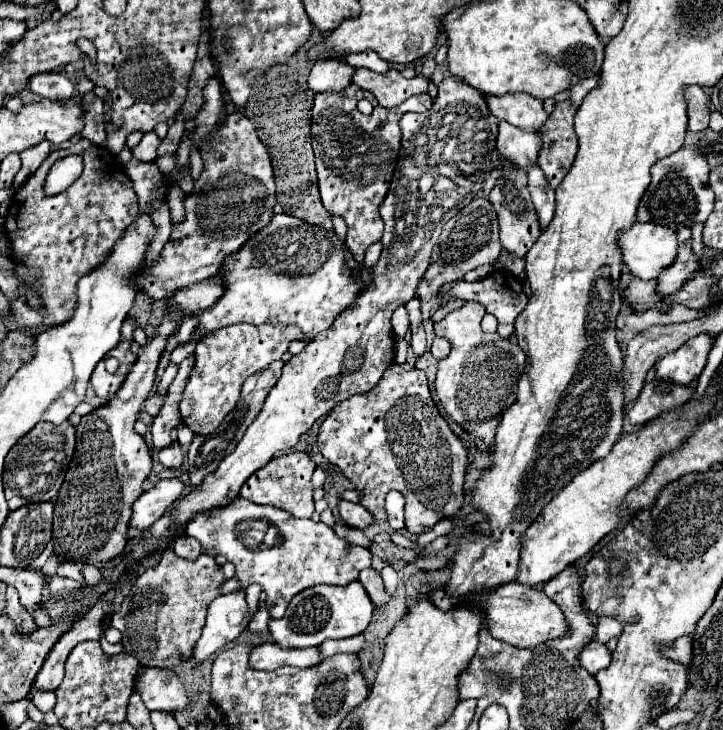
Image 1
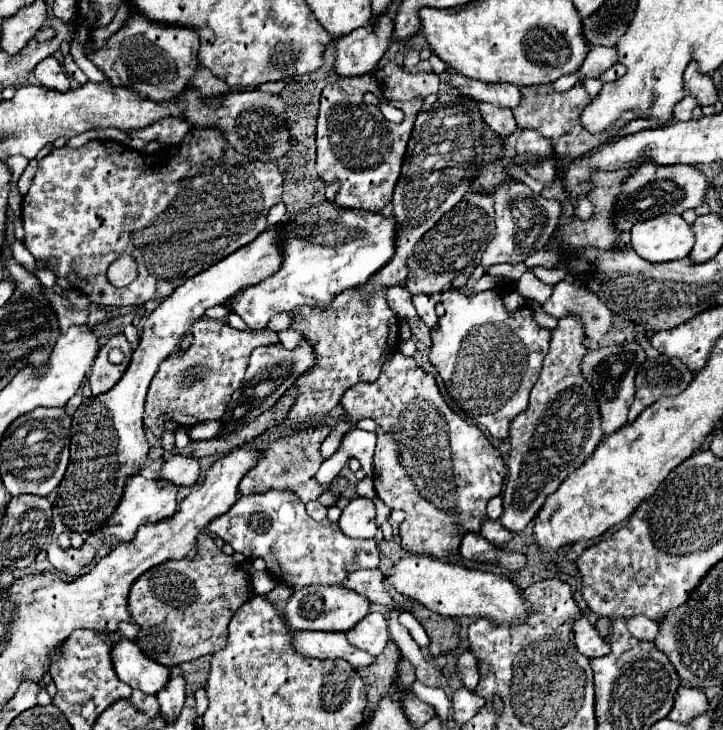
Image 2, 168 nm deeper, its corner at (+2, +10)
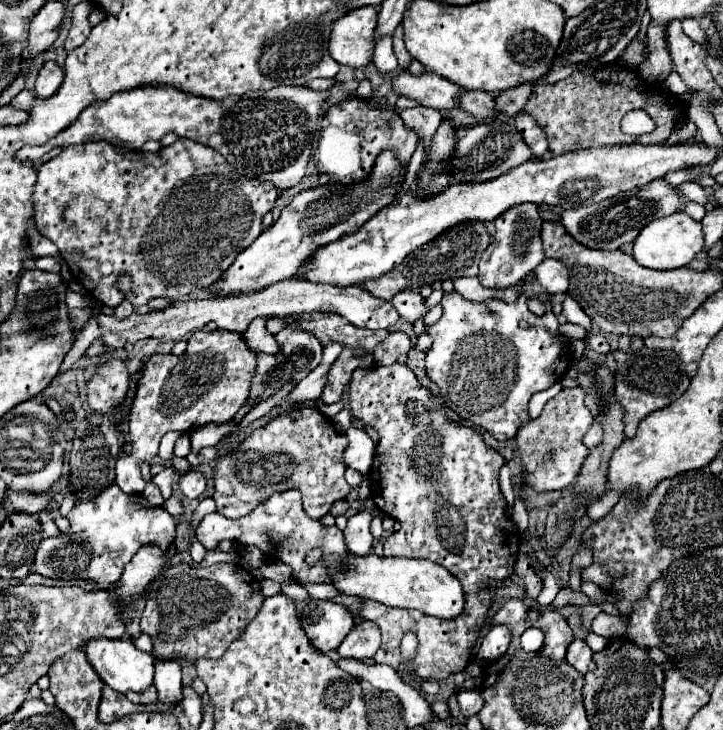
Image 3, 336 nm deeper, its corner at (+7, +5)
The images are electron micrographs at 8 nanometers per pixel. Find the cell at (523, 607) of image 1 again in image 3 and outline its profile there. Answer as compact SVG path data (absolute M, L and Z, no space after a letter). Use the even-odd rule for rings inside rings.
M348 554L340 568L328 568L334 588L346 596L370 598L390 608L414 608L436 618L456 618L462 614L464 596L460 582L442 566L416 558L380 558L376 554Z

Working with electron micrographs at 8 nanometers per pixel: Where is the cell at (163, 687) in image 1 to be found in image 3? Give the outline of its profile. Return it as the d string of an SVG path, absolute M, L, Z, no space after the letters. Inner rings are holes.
M92 638L82 646L82 652L86 654L90 666L96 670L100 680L108 684L116 692L142 692L146 686L152 684L154 678L154 656L138 650L134 642L130 640L108 640L108 638Z

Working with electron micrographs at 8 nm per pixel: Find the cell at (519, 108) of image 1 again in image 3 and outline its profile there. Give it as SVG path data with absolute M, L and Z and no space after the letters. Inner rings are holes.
M402 72L392 80L392 88L398 96L412 98L420 106L434 110L454 108L458 104L456 96L460 94L458 86L454 86L450 80L444 80L436 72L422 72L418 76Z

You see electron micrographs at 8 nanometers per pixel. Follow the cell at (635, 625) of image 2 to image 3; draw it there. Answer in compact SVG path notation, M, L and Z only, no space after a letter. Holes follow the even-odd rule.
M600 612L594 620L592 620L592 632L594 634L600 634L600 636L624 636L628 630L628 622L616 618L616 616L610 616L606 612Z

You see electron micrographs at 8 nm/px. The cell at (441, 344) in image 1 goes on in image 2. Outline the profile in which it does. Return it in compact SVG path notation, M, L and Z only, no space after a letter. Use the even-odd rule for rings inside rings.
M413 295L413 305L421 317L421 321L429 327L429 329L437 329L437 321L439 317L435 315L435 299L429 295Z

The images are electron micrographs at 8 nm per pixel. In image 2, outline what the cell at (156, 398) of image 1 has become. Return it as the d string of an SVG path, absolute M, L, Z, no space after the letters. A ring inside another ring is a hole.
M201 317L193 323L193 343L181 355L169 355L155 373L147 401L145 401L145 417L143 423L153 431L153 425L163 425L165 419L177 421L181 427L193 427L197 423L209 419L221 419L231 393L243 381L249 355L259 345L275 345L279 343L279 333L271 329L253 329L239 331L223 321L215 321L209 317Z

